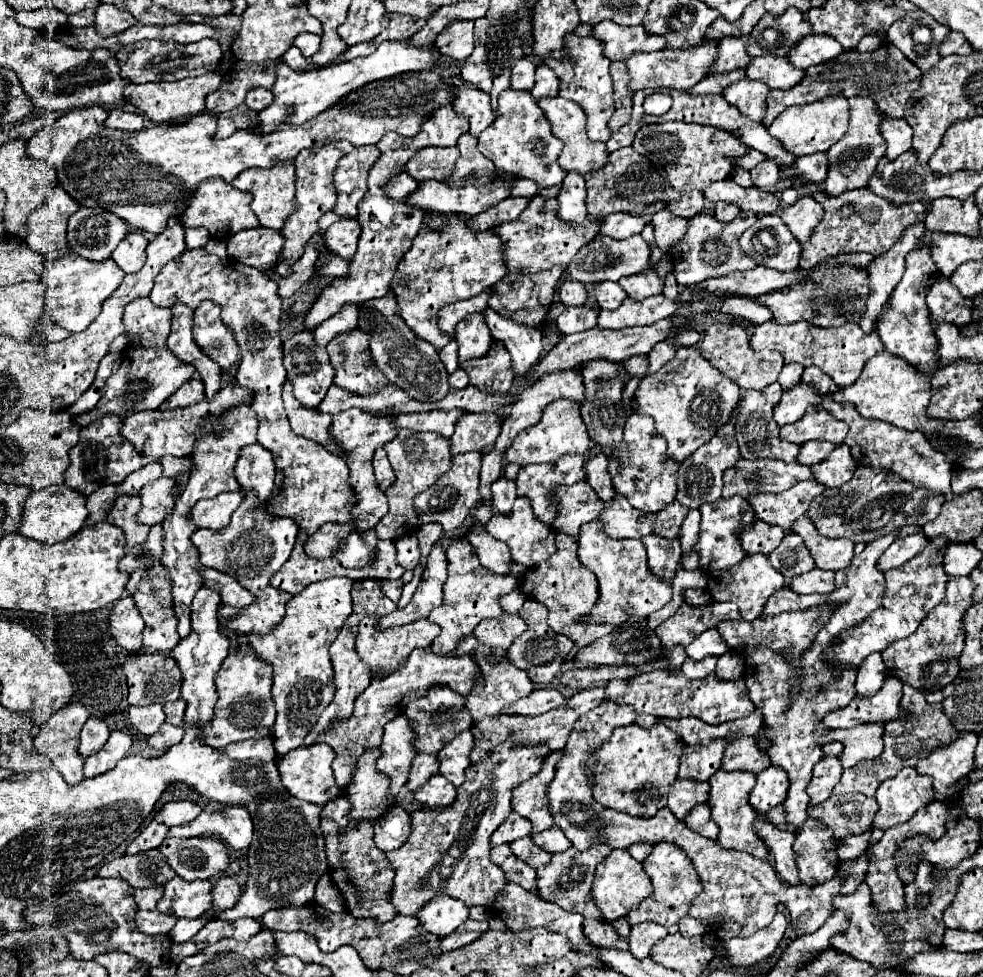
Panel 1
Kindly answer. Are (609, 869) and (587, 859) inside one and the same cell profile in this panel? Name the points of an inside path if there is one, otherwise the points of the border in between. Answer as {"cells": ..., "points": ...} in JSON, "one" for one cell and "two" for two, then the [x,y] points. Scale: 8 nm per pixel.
{"cells":"two","points":[[602,917],[602,913],[598,910],[590,896],[590,888],[594,881],[597,865],[603,862],[606,856],[610,855],[615,849]]}

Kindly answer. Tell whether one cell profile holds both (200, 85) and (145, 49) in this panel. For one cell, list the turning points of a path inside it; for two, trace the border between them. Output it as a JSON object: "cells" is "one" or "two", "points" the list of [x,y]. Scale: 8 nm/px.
{"cells":"two","points":[[131,83],[145,84],[150,82],[177,82],[178,80],[183,80],[184,78],[206,75],[206,72],[216,71]]}

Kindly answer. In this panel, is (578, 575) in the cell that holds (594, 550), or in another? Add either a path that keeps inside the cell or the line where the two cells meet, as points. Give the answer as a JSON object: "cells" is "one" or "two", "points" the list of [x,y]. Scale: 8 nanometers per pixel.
{"cells":"two","points":[[577,537],[578,560],[596,575],[598,583],[598,599],[596,604],[578,622],[610,625],[613,627]]}

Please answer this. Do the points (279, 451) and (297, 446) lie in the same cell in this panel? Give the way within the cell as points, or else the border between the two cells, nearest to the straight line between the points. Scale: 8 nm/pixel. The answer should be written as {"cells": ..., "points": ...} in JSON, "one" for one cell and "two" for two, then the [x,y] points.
{"cells":"one","points":[[285,442]]}

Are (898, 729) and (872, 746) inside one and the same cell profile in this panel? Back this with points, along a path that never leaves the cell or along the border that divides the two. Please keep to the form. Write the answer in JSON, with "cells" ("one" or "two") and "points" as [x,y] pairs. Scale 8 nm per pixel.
{"cells":"two","points":[[845,769],[853,768],[856,764],[859,764],[860,762],[866,760],[878,759],[882,755],[884,749],[884,723]]}

